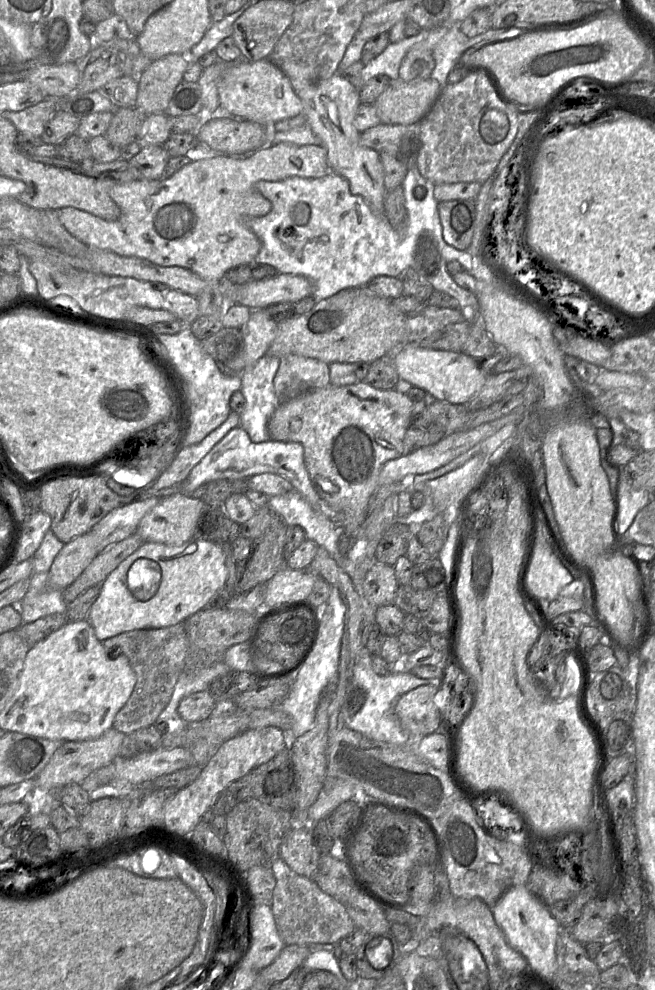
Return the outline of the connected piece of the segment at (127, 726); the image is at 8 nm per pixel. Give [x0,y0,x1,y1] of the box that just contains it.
[103,623,189,734]

